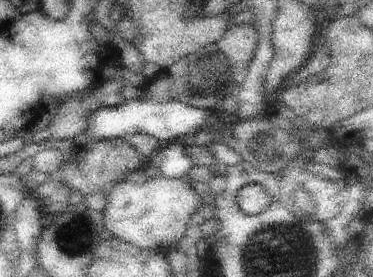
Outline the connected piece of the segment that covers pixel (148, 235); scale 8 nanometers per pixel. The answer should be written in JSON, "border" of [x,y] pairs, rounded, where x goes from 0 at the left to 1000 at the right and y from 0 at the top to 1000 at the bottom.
{"border":[[[434,632],[399,646],[383,668],[354,657],[322,653],[300,693],[284,711],[287,740],[276,783],[282,819],[300,841],[303,859],[319,859],[373,899],[424,895],[445,906],[456,884],[483,874],[509,809],[517,769],[547,740],[536,708],[509,675],[509,650],[499,643],[440,643]]]}

